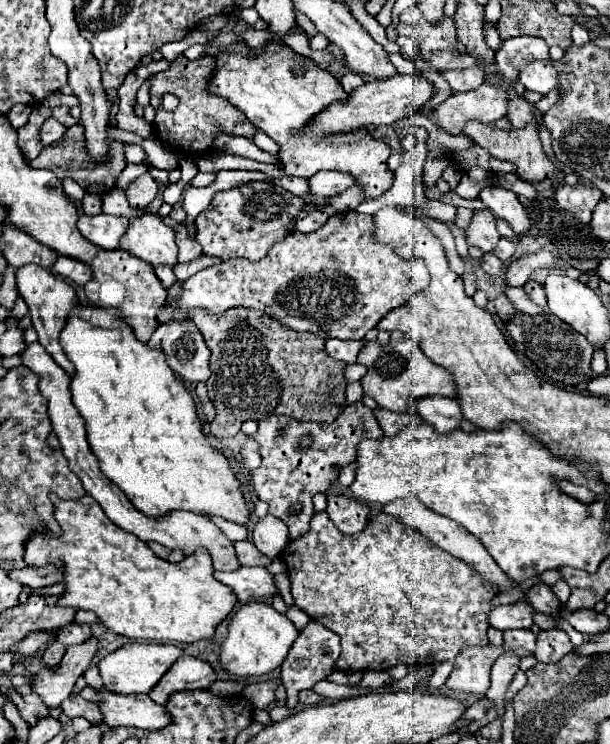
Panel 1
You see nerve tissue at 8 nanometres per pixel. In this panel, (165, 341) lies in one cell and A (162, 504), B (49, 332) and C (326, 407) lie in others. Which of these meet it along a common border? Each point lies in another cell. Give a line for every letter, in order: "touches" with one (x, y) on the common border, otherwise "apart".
A: touches (167, 363)
B: apart
C: touches (206, 344)

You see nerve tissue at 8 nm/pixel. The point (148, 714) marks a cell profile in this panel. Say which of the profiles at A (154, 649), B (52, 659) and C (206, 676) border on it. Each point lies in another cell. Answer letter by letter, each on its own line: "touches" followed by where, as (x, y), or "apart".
A: touches (123, 693)
B: apart
C: touches (154, 701)

